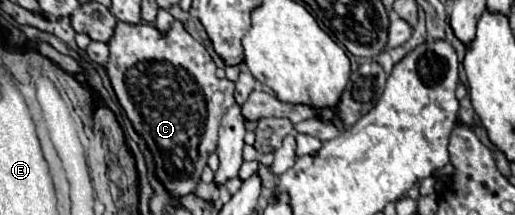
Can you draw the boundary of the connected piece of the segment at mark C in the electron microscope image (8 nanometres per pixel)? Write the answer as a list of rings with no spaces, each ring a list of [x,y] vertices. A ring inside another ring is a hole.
[[[177,20],[173,22],[167,36],[161,36],[161,32],[153,24],[117,22],[115,34],[109,40],[109,50],[111,56],[107,62],[107,76],[135,132],[145,140],[147,148],[153,154],[155,176],[161,180],[161,184],[173,198],[191,194],[201,178],[203,168],[207,166],[209,154],[215,152],[221,116],[229,106],[235,104],[233,100],[235,84],[229,82],[227,78],[221,80],[215,76],[217,68],[205,46],[191,38],[191,34]]]

